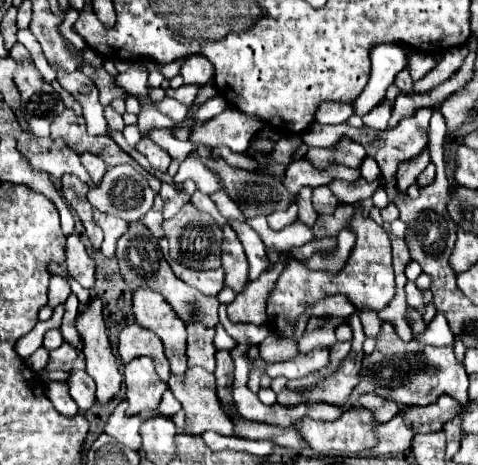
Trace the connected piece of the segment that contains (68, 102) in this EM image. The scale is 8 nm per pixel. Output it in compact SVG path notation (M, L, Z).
M55 79L52 83L52 86L56 90L59 100L61 100L66 108L74 110L77 115L82 114L82 107L77 102L74 97L64 90L61 86L58 88L58 81Z

